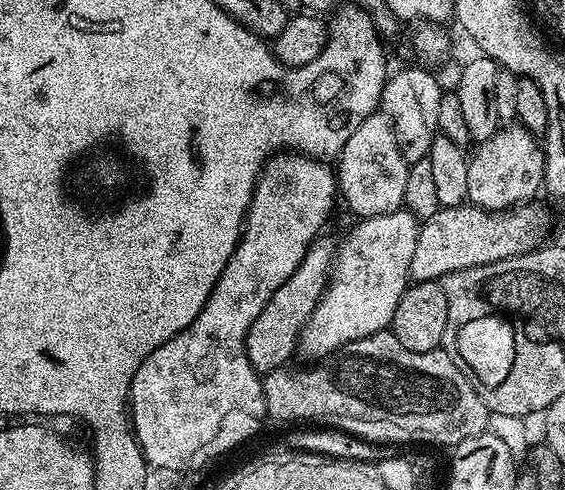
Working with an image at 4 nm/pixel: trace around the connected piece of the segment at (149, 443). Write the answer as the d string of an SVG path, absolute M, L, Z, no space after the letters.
M278 151L267 160L262 172L258 174L254 193L250 197L250 206L246 209L246 215L242 222L242 236L238 238L238 246L234 248L222 274L216 279L200 315L196 315L196 319L192 319L192 323L184 331L180 331L175 337L168 339L168 343L156 347L156 351L152 351L152 355L148 355L148 359L144 359L140 371L136 371L130 384L128 398L128 413L132 418L132 432L138 445L146 448L150 460L158 462L158 465L183 466L182 461L186 461L186 457L190 457L190 453L194 453L194 449L198 449L198 445L204 445L214 437L214 429L218 429L218 421L222 421L222 413L228 413L233 409L242 409L242 413L246 413L246 405L250 405L250 401L254 401L254 409L258 409L258 413L266 413L266 400L262 394L262 377L254 370L246 354L248 327L252 327L256 315L260 315L260 311L264 311L264 307L270 302L274 292L294 274L296 267L300 267L311 243L317 241L325 230L322 228L325 227L326 220L329 219L330 212L334 209L334 197L336 201L336 173L331 166L329 169L326 165L329 164L325 160L307 157L297 151Z

